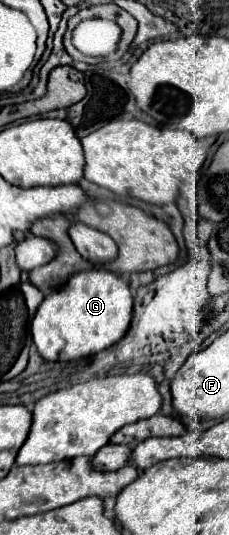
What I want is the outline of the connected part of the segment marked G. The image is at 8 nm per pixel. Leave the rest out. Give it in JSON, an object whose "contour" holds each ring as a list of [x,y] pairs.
{"contour":[[[104,269],[80,271],[40,303],[32,321],[32,339],[46,361],[76,361],[96,355],[124,337],[132,319],[132,295],[128,283]]]}

